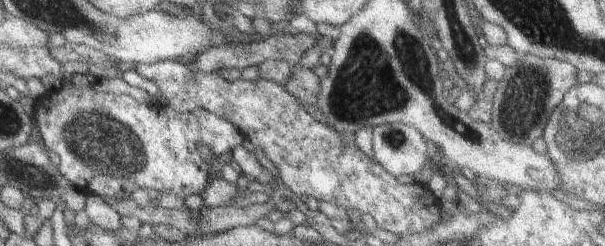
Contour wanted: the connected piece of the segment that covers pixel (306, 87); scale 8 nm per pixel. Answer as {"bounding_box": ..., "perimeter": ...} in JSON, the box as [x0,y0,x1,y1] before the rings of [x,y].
{"bounding_box":[282,63,319,106],"perimeter":[[[296,63],[291,70],[291,76],[285,80],[282,86],[284,91],[291,94],[301,105],[315,106],[319,81],[312,70],[303,69]]]}

